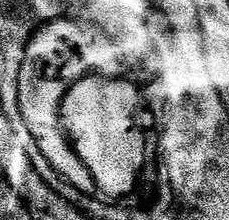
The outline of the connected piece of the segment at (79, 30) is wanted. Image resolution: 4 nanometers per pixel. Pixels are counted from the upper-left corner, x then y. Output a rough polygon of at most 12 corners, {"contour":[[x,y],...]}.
{"contour":[[72,17],[32,32],[19,109],[79,193],[96,192],[62,123],[86,76],[122,70],[98,27]]}

